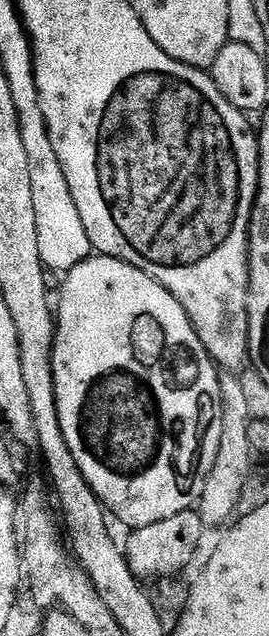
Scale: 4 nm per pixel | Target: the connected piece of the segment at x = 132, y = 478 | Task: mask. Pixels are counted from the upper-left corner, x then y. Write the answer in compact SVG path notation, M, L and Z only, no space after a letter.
M90 256L72 267L61 290L61 303L55 306L55 337L53 339L52 363L54 396L57 401L59 424L66 438L67 448L74 456L79 472L97 494L98 500L110 515L113 514L133 530L147 528L147 524L159 524L159 520L171 520L179 512L194 509L205 494L205 485L210 485L217 469L217 457L225 430L223 409L221 410L221 378L218 367L203 348L195 332L192 320L179 304L177 297L165 286L161 286L147 272L135 268L118 258Z

